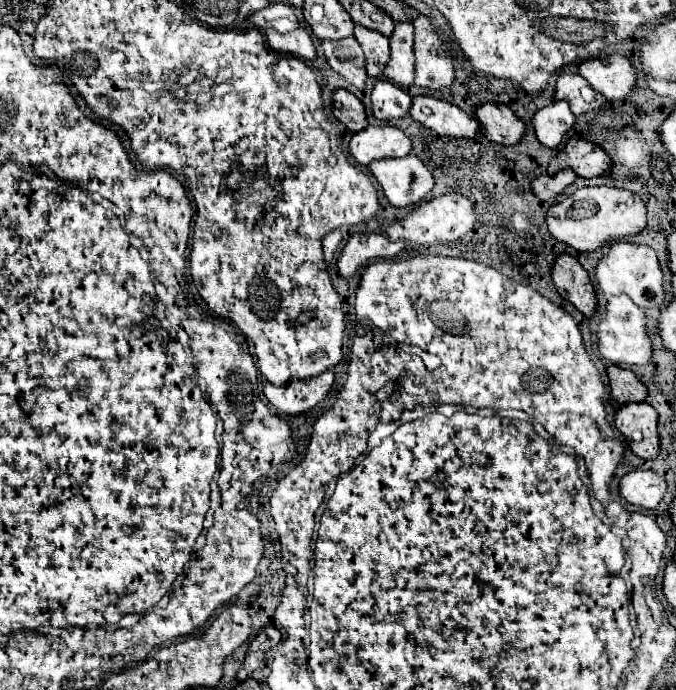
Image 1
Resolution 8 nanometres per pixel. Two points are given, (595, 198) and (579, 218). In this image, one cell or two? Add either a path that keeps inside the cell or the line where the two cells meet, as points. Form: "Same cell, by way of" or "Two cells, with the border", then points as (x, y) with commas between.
Same cell, by way of (588, 208)

